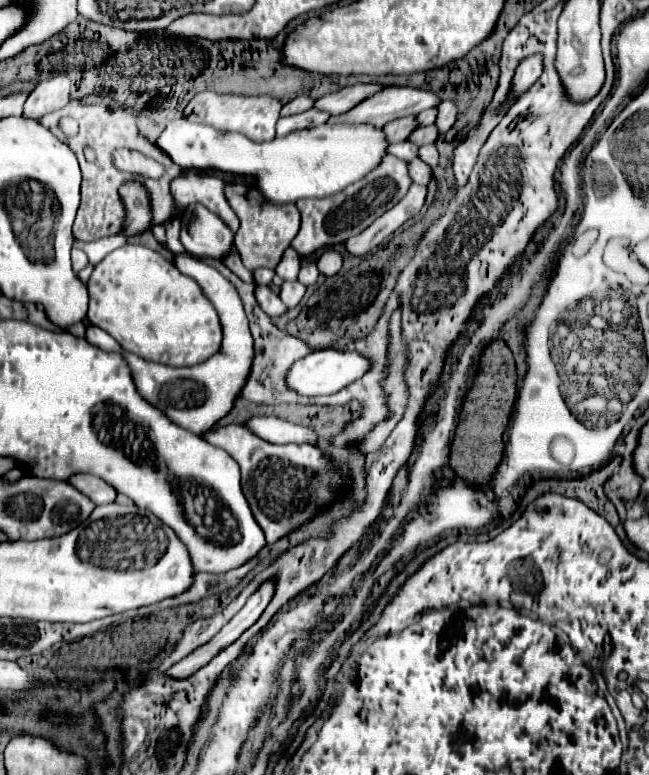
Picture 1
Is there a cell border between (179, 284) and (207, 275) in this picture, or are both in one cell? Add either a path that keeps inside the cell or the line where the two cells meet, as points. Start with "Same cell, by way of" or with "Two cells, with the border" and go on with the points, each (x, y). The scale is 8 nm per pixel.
Two cells, with the border (223, 328), (219, 313), (215, 310), (214, 304), (211, 304), (211, 301), (207, 298), (201, 286), (199, 286), (198, 281), (183, 274), (172, 260)

